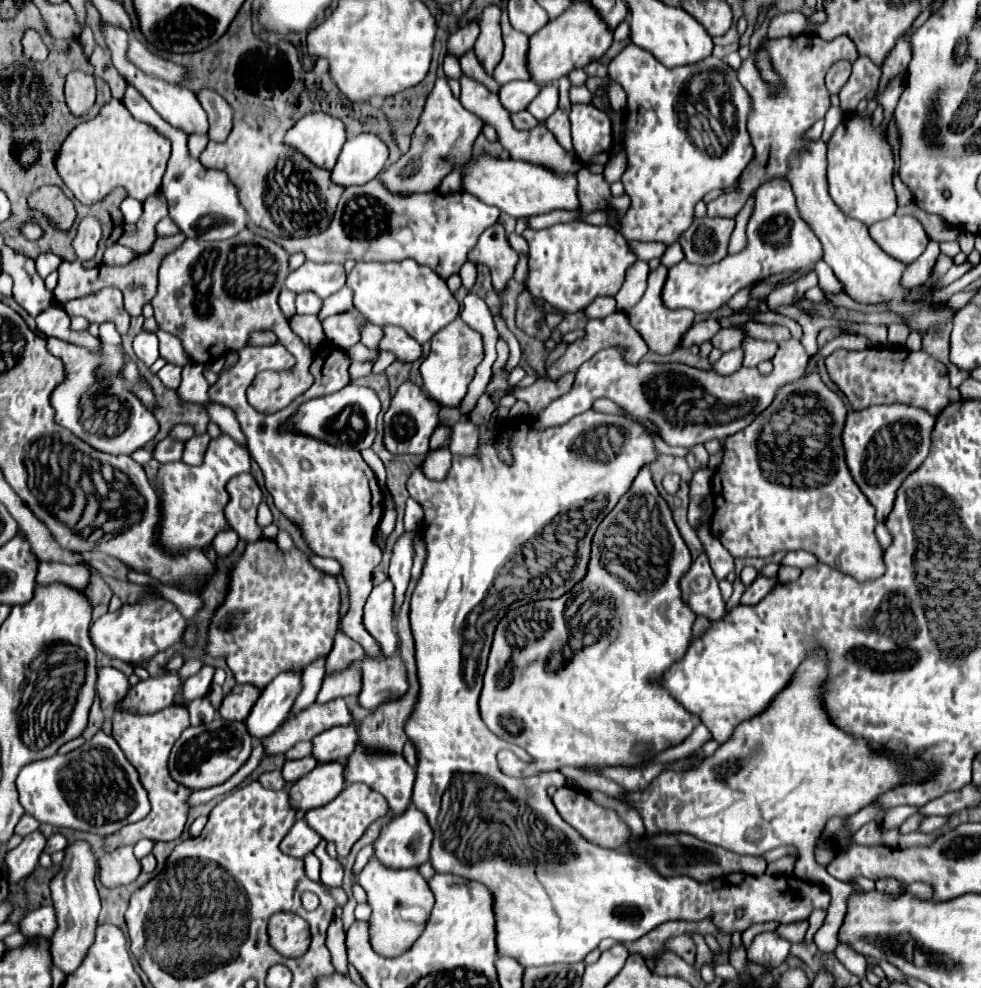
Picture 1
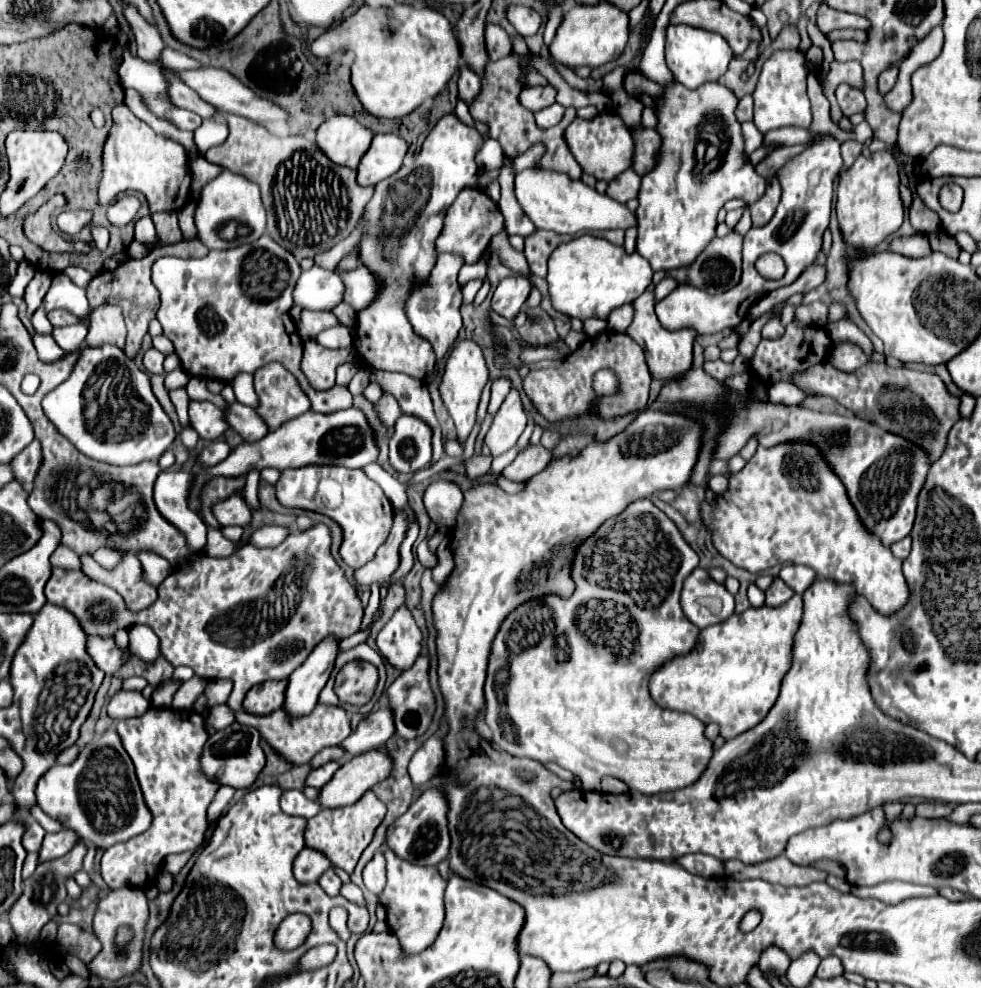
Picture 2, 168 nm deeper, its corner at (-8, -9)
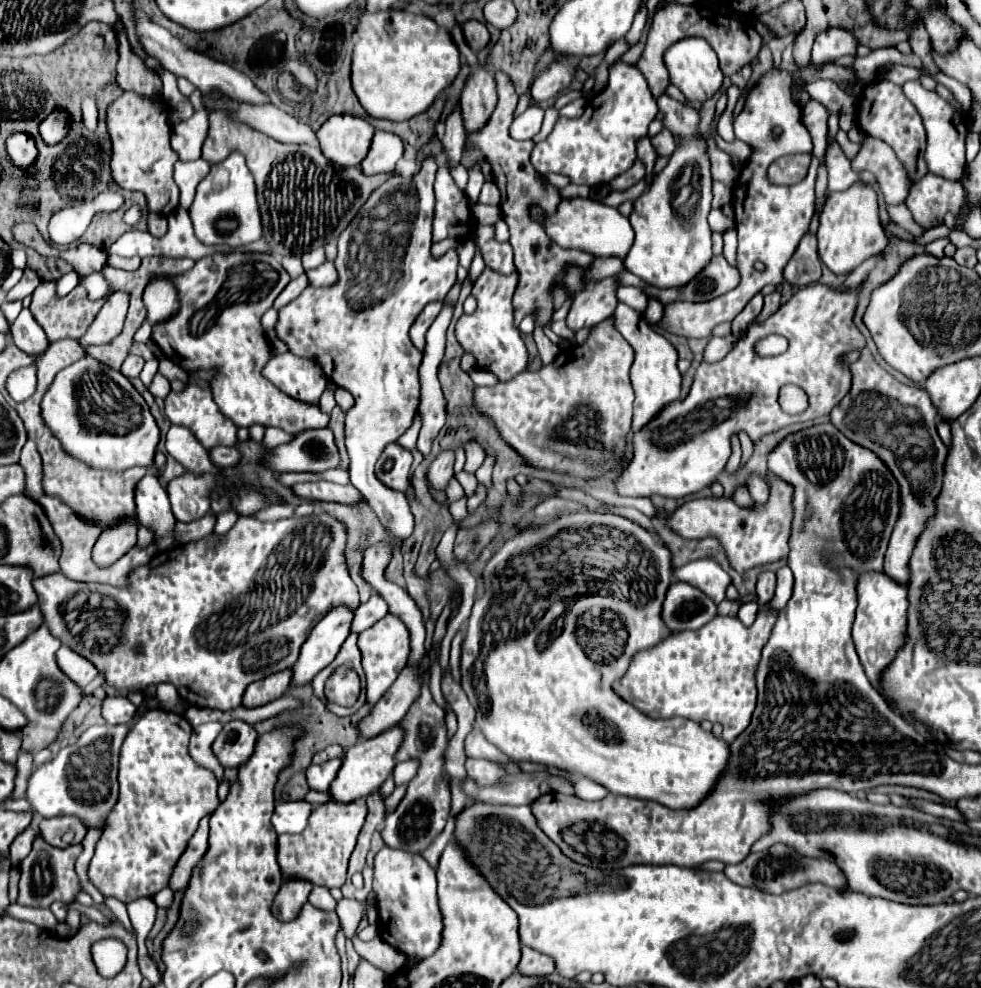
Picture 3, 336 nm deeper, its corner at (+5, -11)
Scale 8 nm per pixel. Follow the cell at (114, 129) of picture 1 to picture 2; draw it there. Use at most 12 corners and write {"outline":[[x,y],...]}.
{"outline":[[126,105],[112,111],[98,203],[134,189],[152,213],[184,207],[184,147]]}

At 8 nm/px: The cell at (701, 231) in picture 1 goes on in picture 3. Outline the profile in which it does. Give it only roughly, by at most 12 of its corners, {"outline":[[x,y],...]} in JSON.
{"outline":[[717,255],[687,285],[649,295],[703,301],[731,291],[739,271]]}

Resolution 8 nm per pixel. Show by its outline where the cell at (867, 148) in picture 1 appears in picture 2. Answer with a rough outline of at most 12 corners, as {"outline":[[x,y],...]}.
{"outline":[[888,151],[840,175],[844,245],[870,251],[900,229],[898,165]]}

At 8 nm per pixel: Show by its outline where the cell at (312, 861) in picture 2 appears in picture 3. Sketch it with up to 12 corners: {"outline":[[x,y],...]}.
{"outline":[[287,879],[275,897],[273,915],[293,919],[307,901],[305,879]]}

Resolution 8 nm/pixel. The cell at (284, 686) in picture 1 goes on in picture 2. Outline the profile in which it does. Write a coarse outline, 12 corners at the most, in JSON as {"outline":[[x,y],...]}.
{"outline":[[338,643],[316,645],[288,679],[284,709],[308,715],[340,653]]}

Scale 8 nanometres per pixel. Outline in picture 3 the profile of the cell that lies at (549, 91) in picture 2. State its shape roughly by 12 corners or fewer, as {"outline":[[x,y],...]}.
{"outline":[[567,59],[553,63],[531,87],[535,103],[567,89],[573,67]]}

